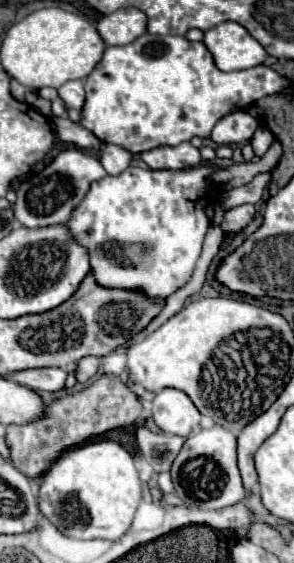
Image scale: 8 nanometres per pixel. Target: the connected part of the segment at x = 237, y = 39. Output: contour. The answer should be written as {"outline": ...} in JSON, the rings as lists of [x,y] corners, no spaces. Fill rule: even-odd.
{"outline":[[[225,21],[209,29],[203,43],[213,53],[213,59],[221,71],[249,69],[261,65],[267,59],[263,45],[235,21]]]}

